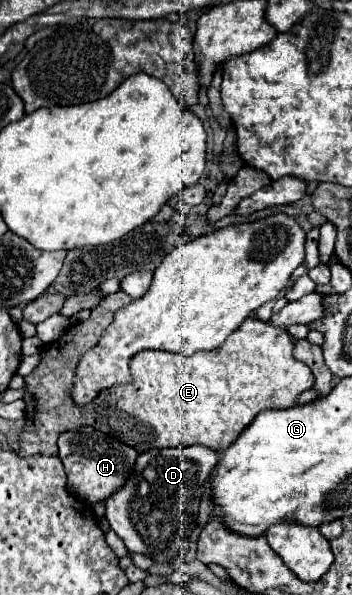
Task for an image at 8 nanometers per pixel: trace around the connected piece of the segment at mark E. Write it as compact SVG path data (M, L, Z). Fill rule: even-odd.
M122 290L108 294L92 308L88 320L72 324L48 350L44 348L42 362L26 376L26 428L20 434L22 456L56 454L58 434L78 426L94 426L134 446L138 452L192 444L226 450L262 410L290 408L296 404L300 392L314 386L310 368L292 356L294 338L290 338L286 328L252 316L216 350L202 350L188 358L162 350L142 350L134 354L130 358L130 384L106 388L90 404L76 406L72 400L72 378L78 360L98 344L100 336L114 320L114 314L128 302L132 302L132 298ZM128 416L136 418L140 426L126 426L132 424Z

